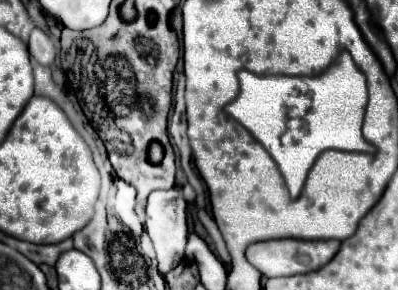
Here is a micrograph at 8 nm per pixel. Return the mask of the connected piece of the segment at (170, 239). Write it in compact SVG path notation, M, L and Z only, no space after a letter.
M175 186L171 190L155 190L149 196L147 202L147 222L145 222L145 232L149 234L155 252L157 252L157 262L159 262L159 272L167 274L169 270L173 270L185 252L185 244L187 244L187 204L183 200L181 188Z

